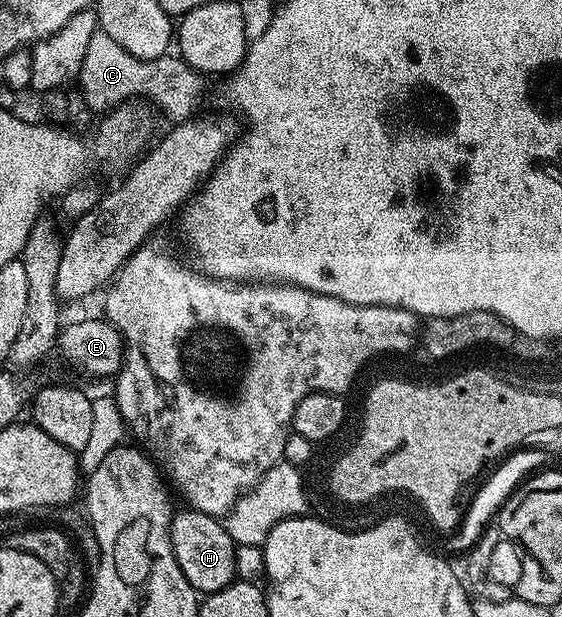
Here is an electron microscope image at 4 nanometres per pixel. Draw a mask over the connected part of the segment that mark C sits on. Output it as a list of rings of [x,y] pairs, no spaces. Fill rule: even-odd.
[[[101,29],[92,35],[88,43],[84,63],[76,80],[85,103],[97,113],[109,112],[138,96],[144,99],[152,97],[171,124],[182,123],[195,116],[204,93],[204,82],[205,76],[188,66],[181,56],[167,53],[152,59],[134,57]]]

